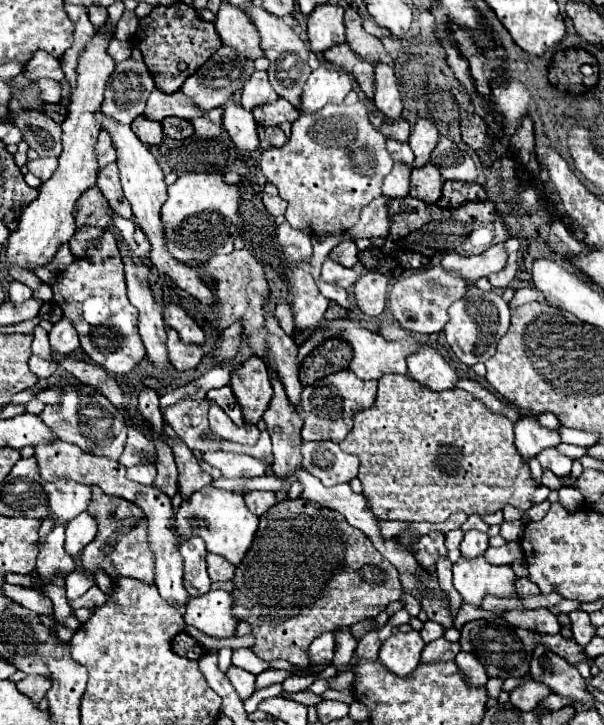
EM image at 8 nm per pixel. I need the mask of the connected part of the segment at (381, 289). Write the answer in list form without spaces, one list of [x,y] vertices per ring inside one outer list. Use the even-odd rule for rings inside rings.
[[[378,272],[364,274],[354,284],[356,306],[366,316],[380,316],[382,310],[384,310],[384,304],[386,304],[386,286],[388,286],[386,276],[378,274]]]

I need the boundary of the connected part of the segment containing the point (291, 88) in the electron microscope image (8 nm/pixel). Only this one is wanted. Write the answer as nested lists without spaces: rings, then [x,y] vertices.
[[[244,2],[242,4],[242,10],[246,10],[248,14],[252,14],[252,22],[256,24],[260,36],[262,36],[262,48],[264,48],[264,54],[266,58],[272,62],[270,70],[268,70],[268,76],[270,76],[270,82],[272,82],[272,88],[276,90],[276,94],[284,100],[288,100],[296,110],[302,108],[302,102],[300,102],[300,94],[302,94],[302,88],[310,76],[310,66],[308,66],[308,50],[304,46],[304,42],[298,38],[298,34],[294,34],[294,30],[290,26],[286,26],[282,22],[282,18],[276,18],[272,14],[268,14],[266,10],[262,10],[260,6],[256,6],[254,2]]]

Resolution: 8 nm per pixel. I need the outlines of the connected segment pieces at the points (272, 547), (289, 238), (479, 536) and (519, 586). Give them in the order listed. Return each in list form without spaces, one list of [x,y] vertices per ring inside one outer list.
[[[304,498],[284,500],[274,504],[264,516],[260,516],[260,526],[254,544],[246,558],[236,568],[234,596],[234,616],[252,624],[256,634],[256,644],[252,652],[262,660],[288,660],[294,666],[308,666],[308,646],[314,638],[336,626],[352,626],[366,618],[378,616],[390,602],[400,600],[402,586],[398,580],[398,570],[374,550],[372,542],[364,538],[360,530],[348,526],[344,516]]]
[[[284,222],[278,228],[278,240],[282,244],[282,250],[286,254],[286,260],[300,264],[312,256],[312,240],[306,232],[292,228],[288,222]]]
[[[468,530],[468,532],[464,534],[462,546],[460,546],[462,556],[466,556],[466,558],[476,558],[476,556],[484,554],[486,548],[488,548],[488,540],[490,540],[490,536],[488,536],[486,532]]]
[[[518,578],[516,580],[516,594],[518,596],[530,596],[530,594],[540,594],[540,588],[530,582],[528,578]]]

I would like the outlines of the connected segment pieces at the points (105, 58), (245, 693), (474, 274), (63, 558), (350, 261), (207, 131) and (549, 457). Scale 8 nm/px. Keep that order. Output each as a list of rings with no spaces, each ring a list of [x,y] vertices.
[[[110,20],[102,28],[96,28],[96,36],[88,40],[84,50],[78,58],[78,80],[76,88],[72,90],[70,104],[68,104],[68,116],[62,122],[62,154],[58,158],[58,170],[52,174],[50,180],[46,180],[40,186],[38,198],[22,212],[18,230],[10,234],[8,248],[6,248],[6,264],[20,264],[22,268],[34,264],[34,266],[46,266],[60,244],[68,242],[72,234],[76,232],[76,224],[72,222],[72,210],[76,206],[76,200],[92,186],[96,186],[98,176],[98,160],[94,154],[94,146],[98,140],[100,126],[94,120],[94,114],[100,110],[104,102],[104,90],[110,74],[116,68],[116,62],[108,54],[108,38]]]
[[[230,666],[230,670],[228,670],[228,680],[232,682],[232,686],[234,686],[234,690],[238,692],[238,696],[240,696],[240,700],[244,702],[244,700],[248,700],[252,694],[254,694],[254,690],[256,690],[256,676],[254,674],[250,674],[250,672],[246,672],[246,670],[242,670],[242,668],[236,668],[236,666]]]
[[[500,242],[478,256],[462,256],[462,254],[454,254],[454,252],[446,254],[442,260],[442,266],[446,270],[458,270],[466,282],[474,284],[482,276],[500,272],[506,266],[506,260],[508,260],[508,252],[506,252],[504,242]]]
[[[56,524],[50,534],[40,540],[36,570],[44,578],[44,582],[50,582],[56,572],[68,576],[76,568],[74,558],[64,550],[64,528],[66,524]]]
[[[344,240],[340,242],[336,248],[332,248],[330,252],[330,258],[342,266],[348,266],[352,268],[356,262],[358,262],[358,248],[352,240]]]
[[[216,108],[216,110],[206,112],[202,118],[192,120],[196,134],[202,138],[216,138],[222,130],[222,112],[224,112],[222,108]]]
[[[548,448],[548,450],[542,450],[538,456],[538,462],[542,464],[542,468],[546,470],[552,470],[556,476],[566,476],[570,474],[570,468],[572,468],[572,460],[568,456],[564,456],[562,452],[558,452],[556,448]]]

